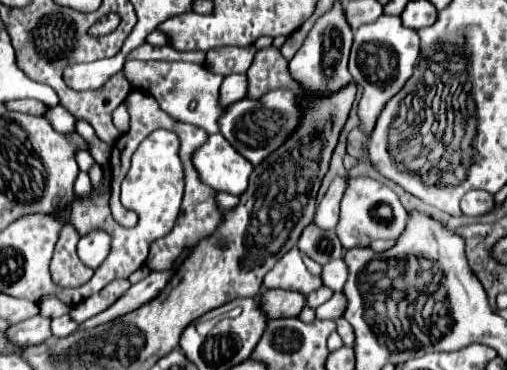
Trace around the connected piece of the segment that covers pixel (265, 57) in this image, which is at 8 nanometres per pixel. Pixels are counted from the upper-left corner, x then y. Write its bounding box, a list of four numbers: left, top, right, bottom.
[247,46,299,98]

